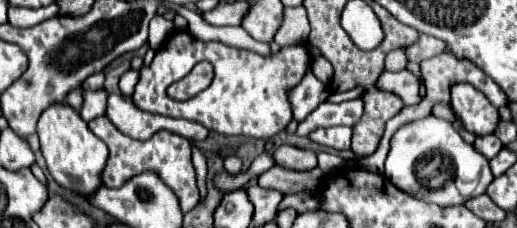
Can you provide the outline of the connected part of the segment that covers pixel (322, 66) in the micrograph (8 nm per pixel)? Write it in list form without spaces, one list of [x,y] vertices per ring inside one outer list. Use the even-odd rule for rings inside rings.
[[[314,59],[311,63],[311,72],[323,84],[329,84],[331,82],[331,76],[333,76],[333,66],[327,59]]]

